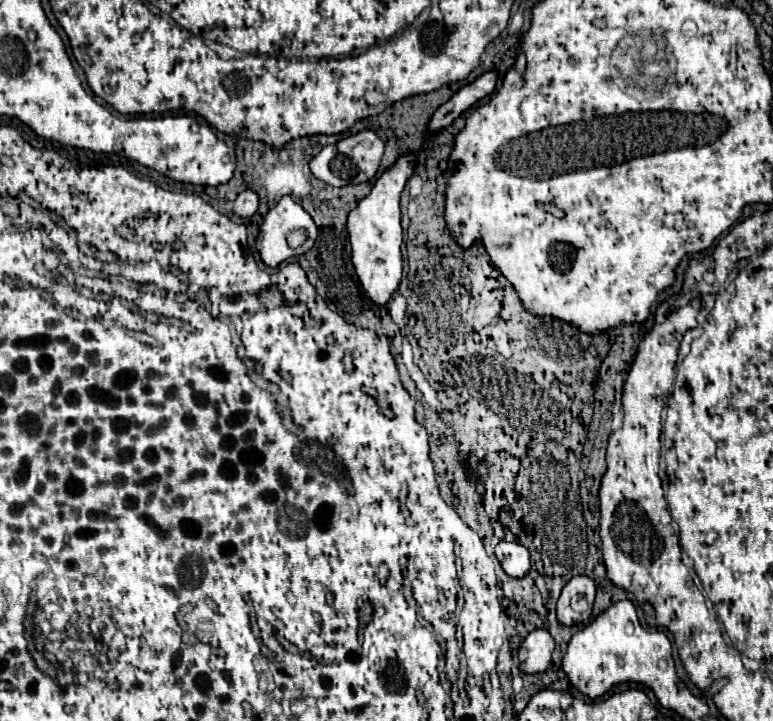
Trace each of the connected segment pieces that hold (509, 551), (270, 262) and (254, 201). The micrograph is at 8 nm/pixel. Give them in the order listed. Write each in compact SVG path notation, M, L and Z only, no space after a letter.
M498 542L494 548L496 558L504 572L512 578L522 578L530 570L530 554L522 544L516 542Z
M282 196L282 200L274 208L268 210L268 214L260 226L256 248L266 266L278 268L282 262L306 254L314 246L316 238L318 238L318 228L314 224L314 220L310 218L310 214L304 212L304 208L300 204L296 204L290 196Z
M244 190L234 200L234 214L240 218L248 218L258 210L258 196L252 190Z

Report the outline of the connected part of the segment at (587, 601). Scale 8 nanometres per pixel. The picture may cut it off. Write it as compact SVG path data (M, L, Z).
M588 576L572 578L558 598L558 622L564 626L574 626L580 622L588 622L592 614L596 586Z

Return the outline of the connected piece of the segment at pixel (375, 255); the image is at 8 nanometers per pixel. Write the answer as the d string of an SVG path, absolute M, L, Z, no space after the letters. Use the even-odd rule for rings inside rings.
M402 154L374 184L370 194L358 202L348 214L348 238L352 244L352 264L366 296L376 304L388 304L402 278L402 226L400 226L400 194L414 174L416 154Z

